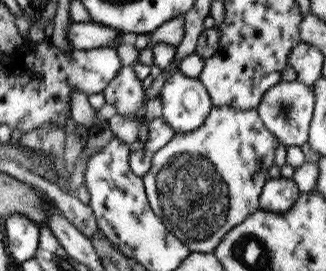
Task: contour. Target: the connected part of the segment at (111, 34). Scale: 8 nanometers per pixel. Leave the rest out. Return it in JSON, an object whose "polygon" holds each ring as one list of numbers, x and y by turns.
{"polygon":[[91,20,71,23,66,28,65,33,68,44,77,50,105,47,113,51,112,42,122,36,123,32,114,30,114,28,107,28]]}

